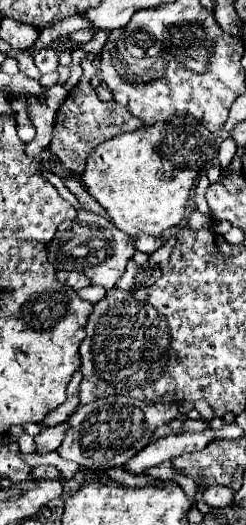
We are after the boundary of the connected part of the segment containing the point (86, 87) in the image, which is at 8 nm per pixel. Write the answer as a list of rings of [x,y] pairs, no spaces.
[[[97,53],[88,54],[87,58],[82,62],[82,79],[68,93],[68,99],[58,109],[56,121],[54,121],[50,151],[72,173],[82,173],[84,171],[86,157],[90,155],[90,151],[98,143],[102,143],[106,139],[112,139],[118,133],[128,133],[128,131],[136,131],[138,127],[144,127],[144,123],[140,119],[134,119],[134,115],[130,115],[130,111],[126,111],[126,107],[122,107],[120,103],[116,103],[116,101],[100,101],[96,91],[90,87],[90,80],[99,72],[99,64],[95,64],[95,60],[98,60]]]

